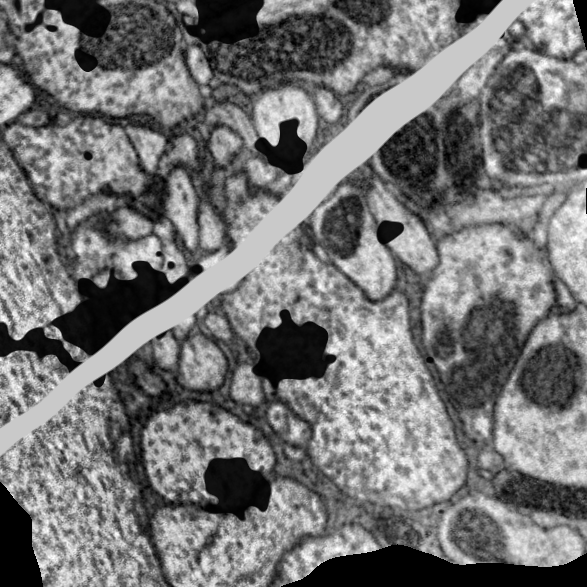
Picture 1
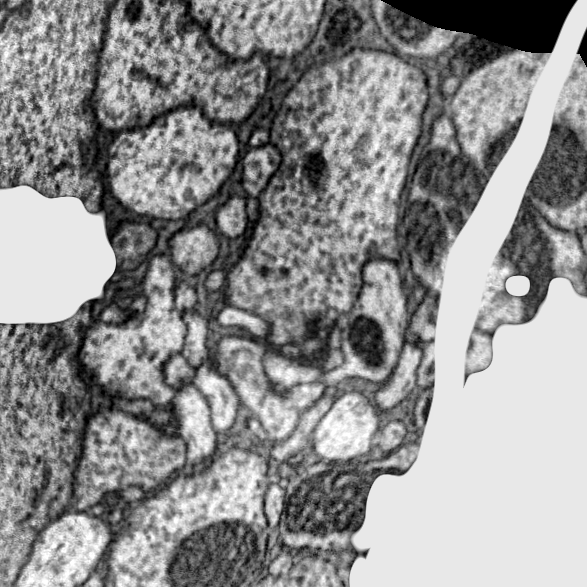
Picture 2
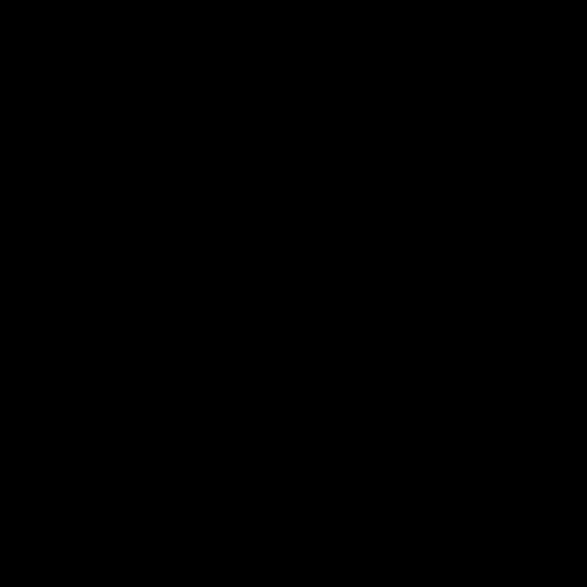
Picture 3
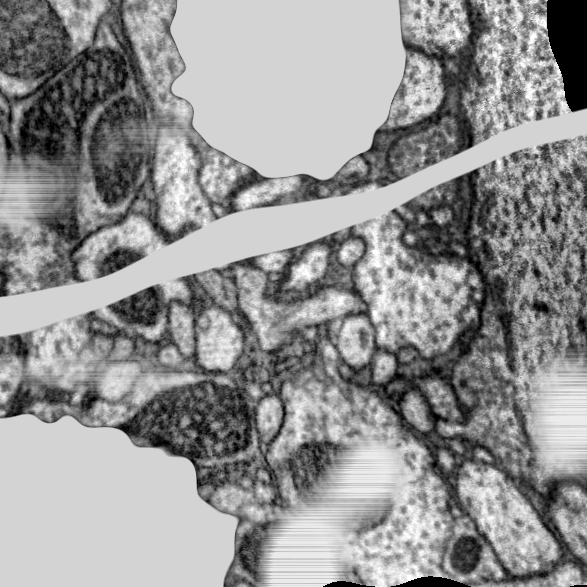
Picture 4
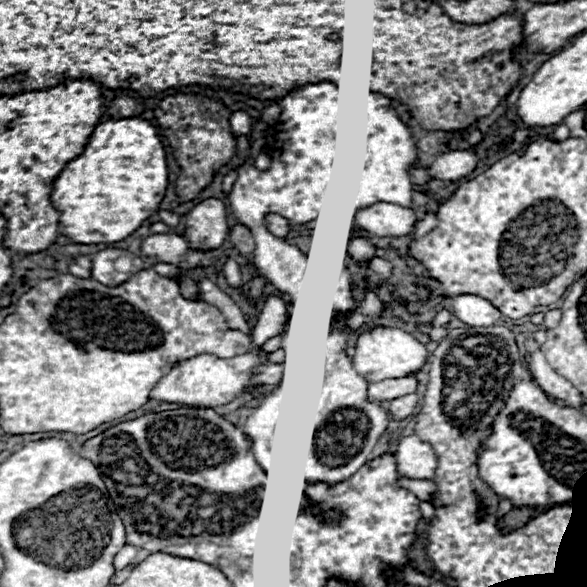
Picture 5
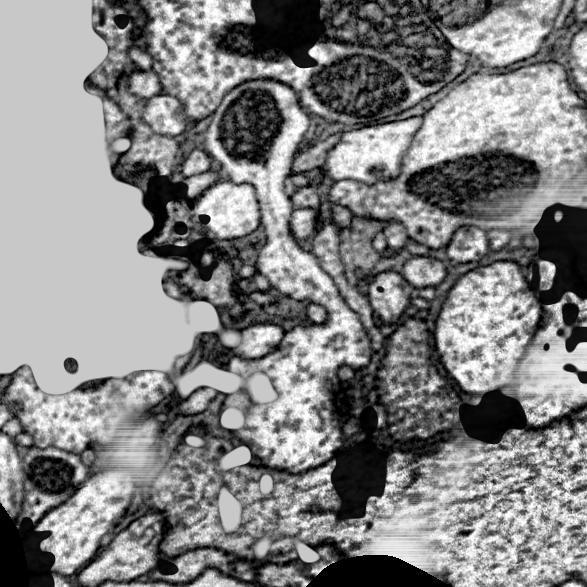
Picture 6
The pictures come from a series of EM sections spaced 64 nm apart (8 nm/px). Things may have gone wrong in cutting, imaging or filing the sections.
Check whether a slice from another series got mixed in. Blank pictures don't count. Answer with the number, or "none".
none

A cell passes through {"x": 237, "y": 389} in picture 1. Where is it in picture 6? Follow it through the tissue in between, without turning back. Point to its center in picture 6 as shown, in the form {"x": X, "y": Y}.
{"x": 423, "y": 272}

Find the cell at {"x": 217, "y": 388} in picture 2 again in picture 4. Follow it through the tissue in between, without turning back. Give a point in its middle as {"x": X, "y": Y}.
{"x": 340, "y": 438}

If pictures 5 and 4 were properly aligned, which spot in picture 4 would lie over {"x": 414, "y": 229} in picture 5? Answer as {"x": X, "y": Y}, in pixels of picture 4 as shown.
{"x": 348, "y": 358}

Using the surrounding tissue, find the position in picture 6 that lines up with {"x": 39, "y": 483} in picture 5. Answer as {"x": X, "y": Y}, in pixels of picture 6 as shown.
{"x": 505, "y": 21}

